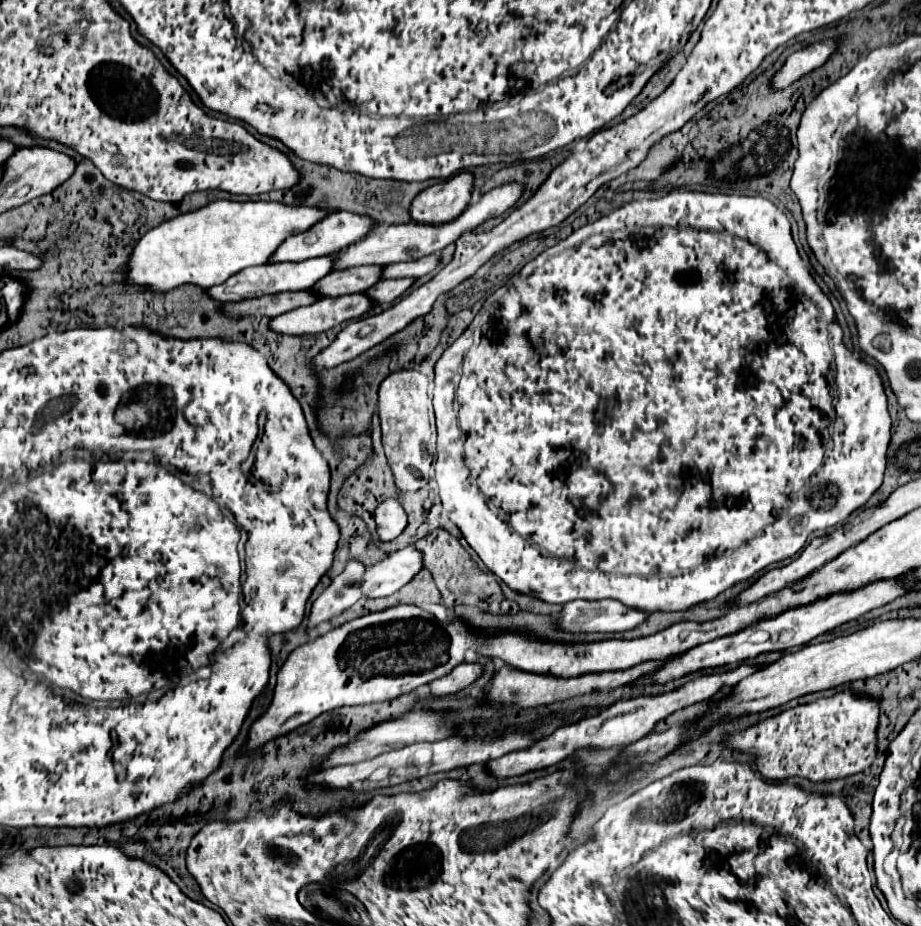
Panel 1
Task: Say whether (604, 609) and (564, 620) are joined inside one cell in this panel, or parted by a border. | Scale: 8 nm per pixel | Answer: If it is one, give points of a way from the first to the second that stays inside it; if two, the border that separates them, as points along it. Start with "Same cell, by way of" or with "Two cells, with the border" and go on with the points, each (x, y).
Same cell, by way of (584, 618)

